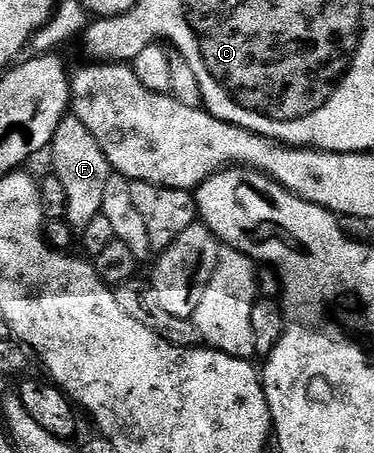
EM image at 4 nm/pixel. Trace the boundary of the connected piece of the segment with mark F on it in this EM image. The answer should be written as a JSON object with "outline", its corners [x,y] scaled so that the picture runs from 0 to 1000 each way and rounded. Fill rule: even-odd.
{"outline":[[[193,252],[174,254],[158,269],[142,298],[139,336],[139,386],[152,389],[158,402],[168,402],[168,419],[179,419],[174,486],[198,514],[225,514],[227,503],[270,475],[275,417],[286,413],[297,386],[291,351],[286,340],[275,340],[265,313],[254,313],[254,296],[243,296],[243,287],[233,287],[233,278],[222,278],[222,269]]]}

